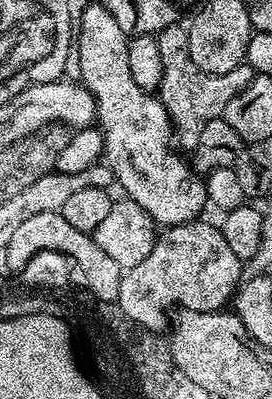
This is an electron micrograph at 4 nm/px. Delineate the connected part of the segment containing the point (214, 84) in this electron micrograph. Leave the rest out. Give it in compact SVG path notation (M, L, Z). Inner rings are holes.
M179 22L162 29L156 36L156 40L158 49L162 52L160 86L165 92L168 90L170 94L176 95L176 103L165 102L164 108L166 113L172 117L172 126L178 136L179 146L181 143L184 146L183 150L190 153L194 149L194 145L198 145L198 137L202 133L202 129L209 121L223 116L226 105L230 105L230 101L235 95L242 93L242 89L246 89L246 85L250 85L254 72L251 65L246 62L241 63L238 69L230 69L230 73L221 75L211 75L198 69L198 65L194 65L194 61L190 61L188 28Z

